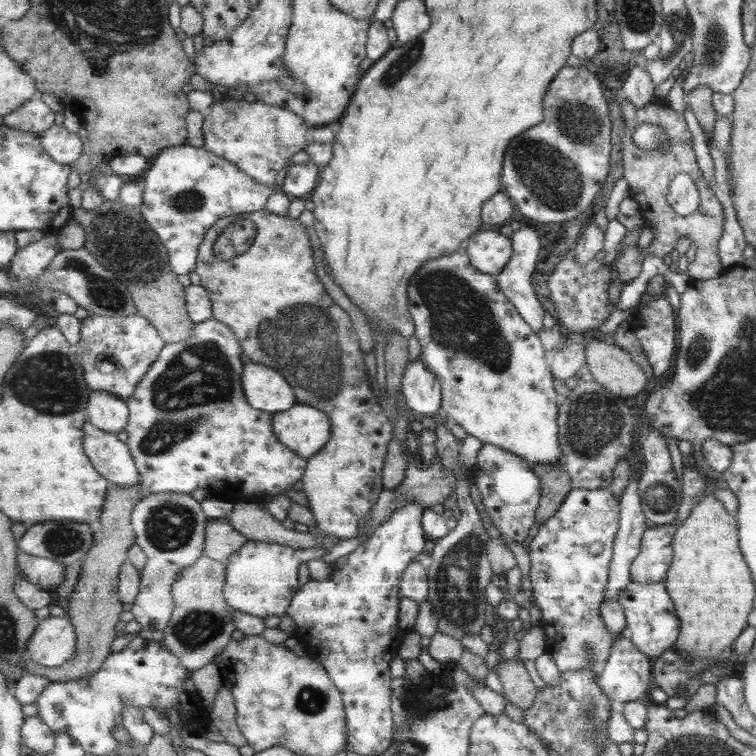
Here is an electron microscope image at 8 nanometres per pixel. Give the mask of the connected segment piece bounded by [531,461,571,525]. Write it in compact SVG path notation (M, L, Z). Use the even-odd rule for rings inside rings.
M561 461L554 465L532 465L531 469L540 479L540 500L535 521L541 525L557 510L566 493L570 491L570 480Z

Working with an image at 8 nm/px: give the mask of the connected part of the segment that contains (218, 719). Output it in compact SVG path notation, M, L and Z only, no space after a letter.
M223 685L218 692L214 702L214 707L209 714L213 725L225 737L228 744L235 745L237 748L248 744L247 738L241 732L237 719L237 707L234 694Z

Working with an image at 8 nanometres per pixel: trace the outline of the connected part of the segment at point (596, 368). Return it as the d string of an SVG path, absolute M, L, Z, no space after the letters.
M595 339L591 340L584 347L584 361L590 370L588 378L600 384L615 397L622 399L635 396L637 393L646 392L650 387L645 373L630 359L627 351L617 348L615 345L611 346L611 344L604 344Z

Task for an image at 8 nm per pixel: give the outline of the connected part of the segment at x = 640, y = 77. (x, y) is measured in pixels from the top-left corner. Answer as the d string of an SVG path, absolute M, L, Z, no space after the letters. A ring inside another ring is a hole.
M629 63L627 76L621 84L622 97L635 108L641 108L654 99L653 87L654 84L651 82L646 70L636 64Z

